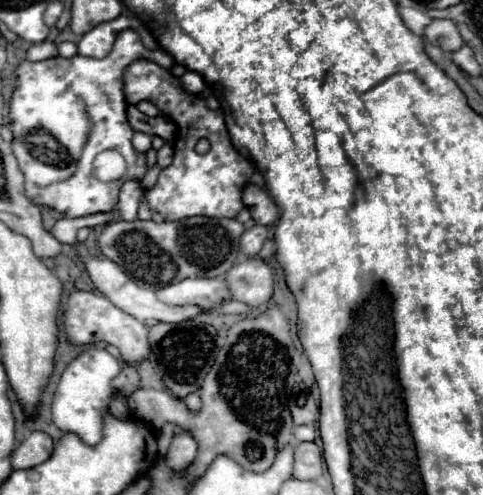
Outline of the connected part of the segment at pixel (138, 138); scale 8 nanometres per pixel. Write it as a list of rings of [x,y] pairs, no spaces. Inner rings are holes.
[[[135,133],[133,135],[133,147],[137,153],[147,153],[151,149],[151,137],[145,133]]]

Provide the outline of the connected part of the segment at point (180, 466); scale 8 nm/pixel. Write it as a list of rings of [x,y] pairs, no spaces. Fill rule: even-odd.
[[[181,431],[179,435],[173,437],[165,463],[167,467],[171,467],[173,471],[183,471],[197,455],[197,441],[193,435],[189,435],[187,431]]]

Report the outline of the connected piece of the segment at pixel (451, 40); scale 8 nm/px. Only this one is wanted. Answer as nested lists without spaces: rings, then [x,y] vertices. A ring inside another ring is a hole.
[[[433,19],[425,27],[425,39],[449,53],[457,51],[463,45],[463,37],[459,35],[459,29],[451,19]]]

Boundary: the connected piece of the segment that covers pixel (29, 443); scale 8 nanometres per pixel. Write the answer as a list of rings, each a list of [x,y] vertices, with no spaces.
[[[33,431],[11,455],[13,469],[31,469],[53,453],[53,439],[43,431]]]

